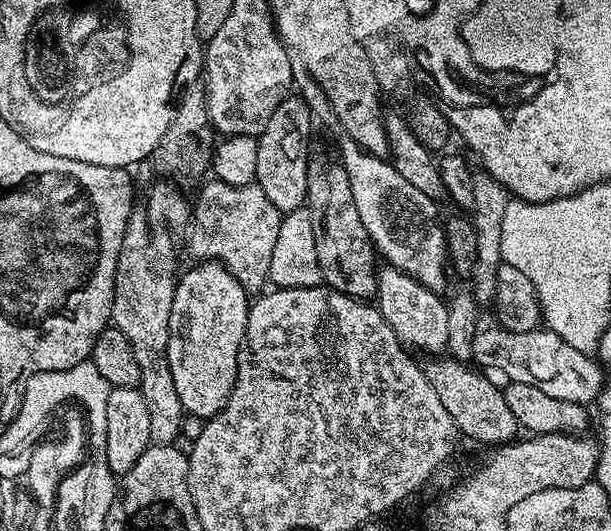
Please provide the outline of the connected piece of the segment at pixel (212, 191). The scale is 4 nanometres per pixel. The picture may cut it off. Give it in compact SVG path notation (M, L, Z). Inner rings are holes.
M208 178L200 186L196 204L194 200L190 212L190 231L187 233L189 254L196 256L197 261L218 261L230 270L230 274L234 274L234 278L238 278L245 292L259 293L269 283L270 260L282 217L278 206L270 203L270 198L266 198L254 182L228 185L220 179Z

